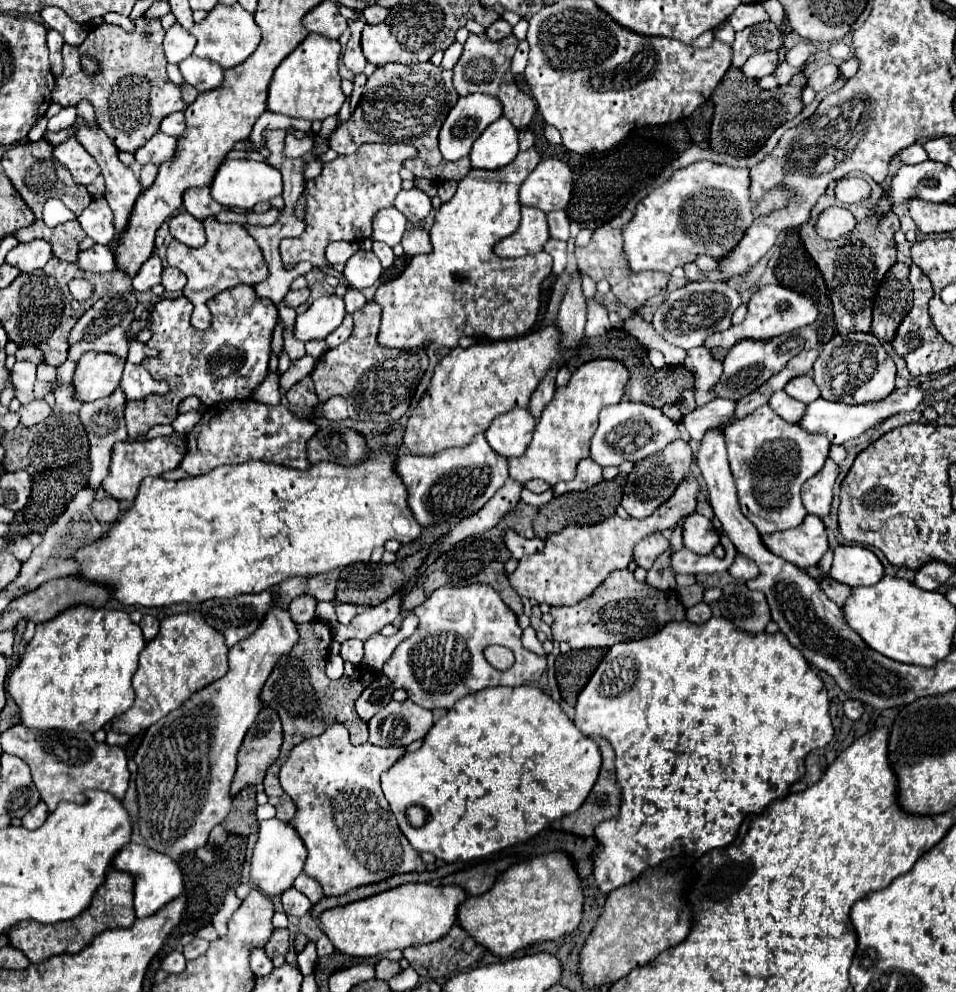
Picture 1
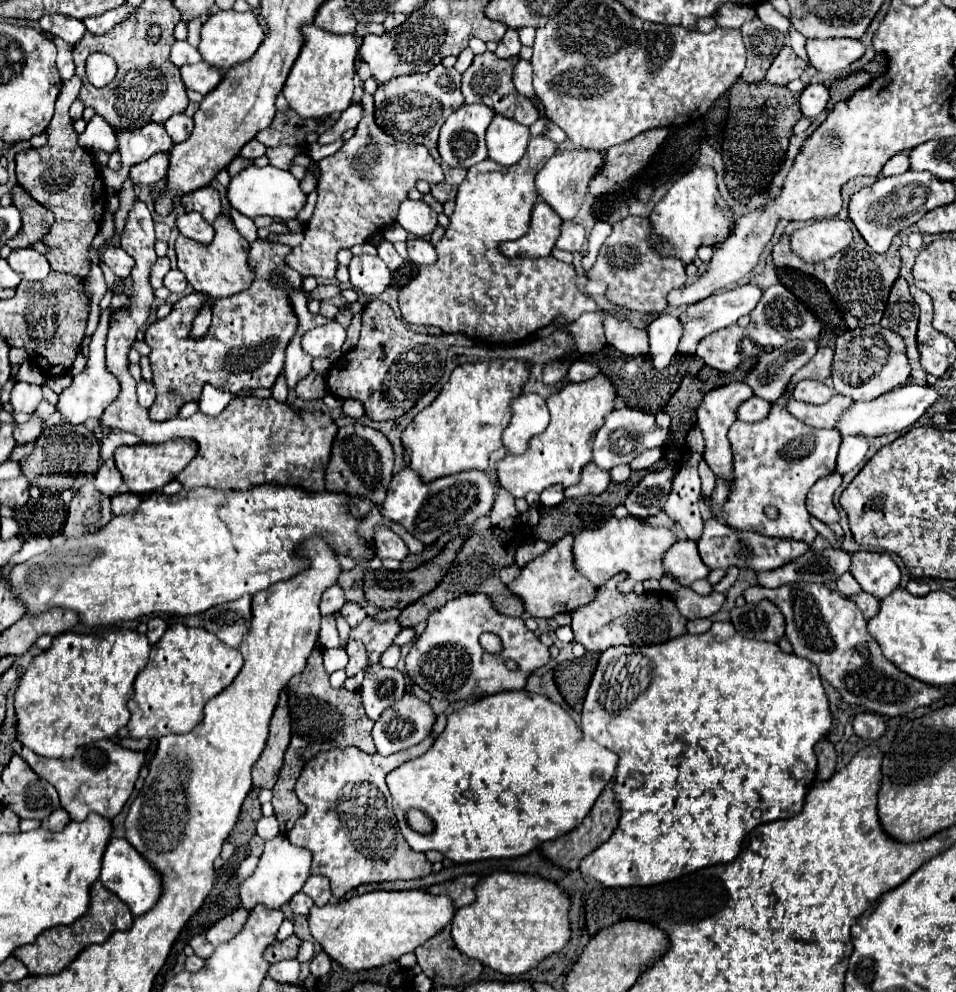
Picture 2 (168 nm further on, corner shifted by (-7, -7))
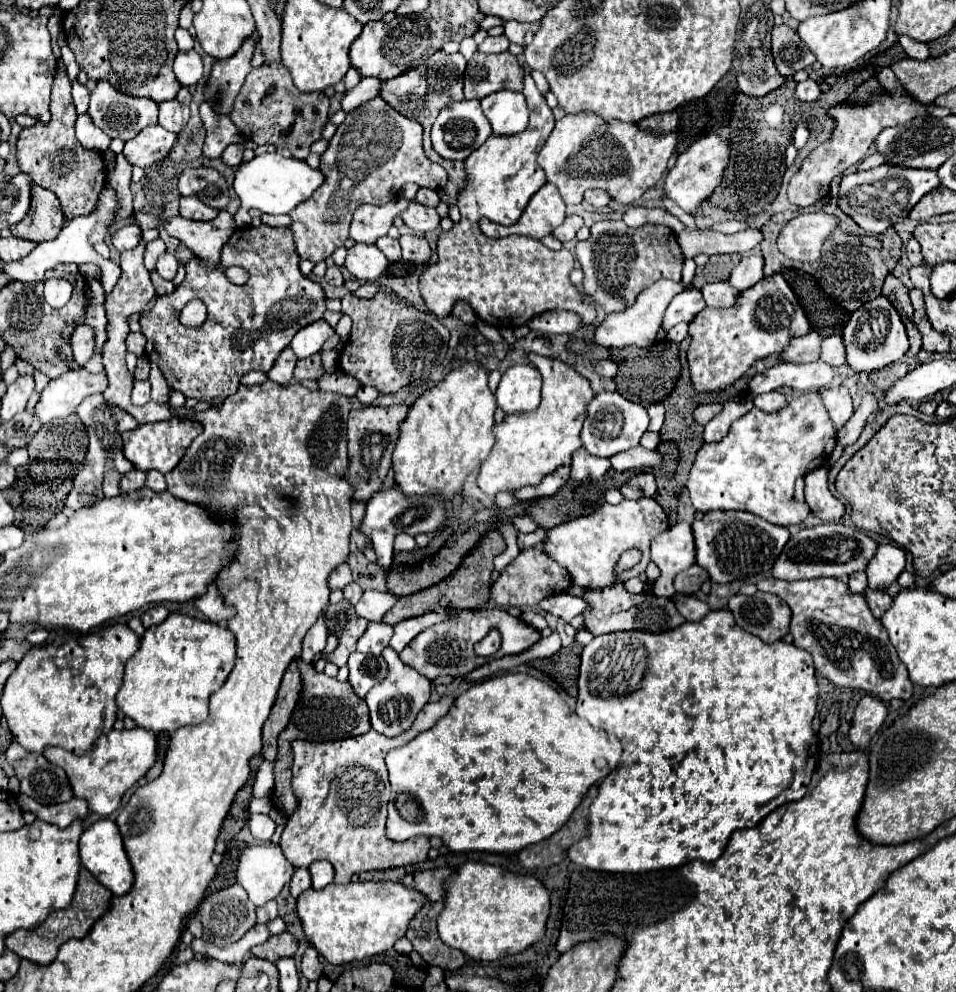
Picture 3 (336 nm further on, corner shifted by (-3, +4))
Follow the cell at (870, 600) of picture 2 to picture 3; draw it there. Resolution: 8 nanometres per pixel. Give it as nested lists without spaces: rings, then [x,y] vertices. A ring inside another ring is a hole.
[[[866,589],[864,591],[864,597],[866,597],[866,603],[870,607],[870,611],[880,617],[884,613],[884,609],[888,609],[888,605],[892,603],[892,597],[886,593],[886,591],[872,591],[872,589]]]

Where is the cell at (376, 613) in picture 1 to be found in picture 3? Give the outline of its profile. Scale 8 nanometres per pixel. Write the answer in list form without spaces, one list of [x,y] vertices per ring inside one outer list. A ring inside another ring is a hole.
[[[372,621],[372,623],[368,623],[368,629],[364,631],[364,635],[358,639],[356,651],[380,655],[382,649],[388,647],[390,637],[392,637],[392,625],[388,625],[384,621],[378,621],[378,623]]]

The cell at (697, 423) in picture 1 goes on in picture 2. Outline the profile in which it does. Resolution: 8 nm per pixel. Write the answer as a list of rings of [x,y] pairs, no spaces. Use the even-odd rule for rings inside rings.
[[[752,396],[750,400],[746,400],[740,408],[738,408],[738,420],[742,422],[758,422],[764,416],[768,416],[772,404],[766,400],[760,400],[758,396]]]

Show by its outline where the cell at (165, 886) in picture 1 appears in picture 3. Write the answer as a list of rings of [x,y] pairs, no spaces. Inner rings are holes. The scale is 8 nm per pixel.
[[[100,819],[90,829],[84,831],[84,835],[80,837],[80,859],[82,859],[82,865],[104,887],[108,887],[114,895],[124,895],[124,893],[128,893],[132,889],[132,885],[134,885],[132,865],[130,865],[130,859],[128,859],[128,855],[124,851],[122,837],[120,837],[120,831],[118,831],[118,827],[116,827],[114,821]]]

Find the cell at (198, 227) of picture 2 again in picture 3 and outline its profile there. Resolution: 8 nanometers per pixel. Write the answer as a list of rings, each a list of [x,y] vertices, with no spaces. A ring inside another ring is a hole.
[[[180,197],[180,215],[192,221],[212,221],[218,215],[218,211],[204,205],[196,197]]]

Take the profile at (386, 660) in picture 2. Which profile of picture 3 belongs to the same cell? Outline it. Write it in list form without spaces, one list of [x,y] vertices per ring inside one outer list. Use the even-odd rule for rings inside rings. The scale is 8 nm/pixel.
[[[386,647],[382,651],[382,657],[388,663],[388,677],[386,681],[382,681],[380,685],[376,685],[372,689],[372,693],[368,693],[366,703],[370,707],[370,723],[372,729],[382,733],[384,737],[398,737],[400,733],[408,731],[418,715],[418,711],[428,703],[430,697],[430,681],[416,673],[412,667],[404,665],[398,657],[398,653],[392,647]]]

